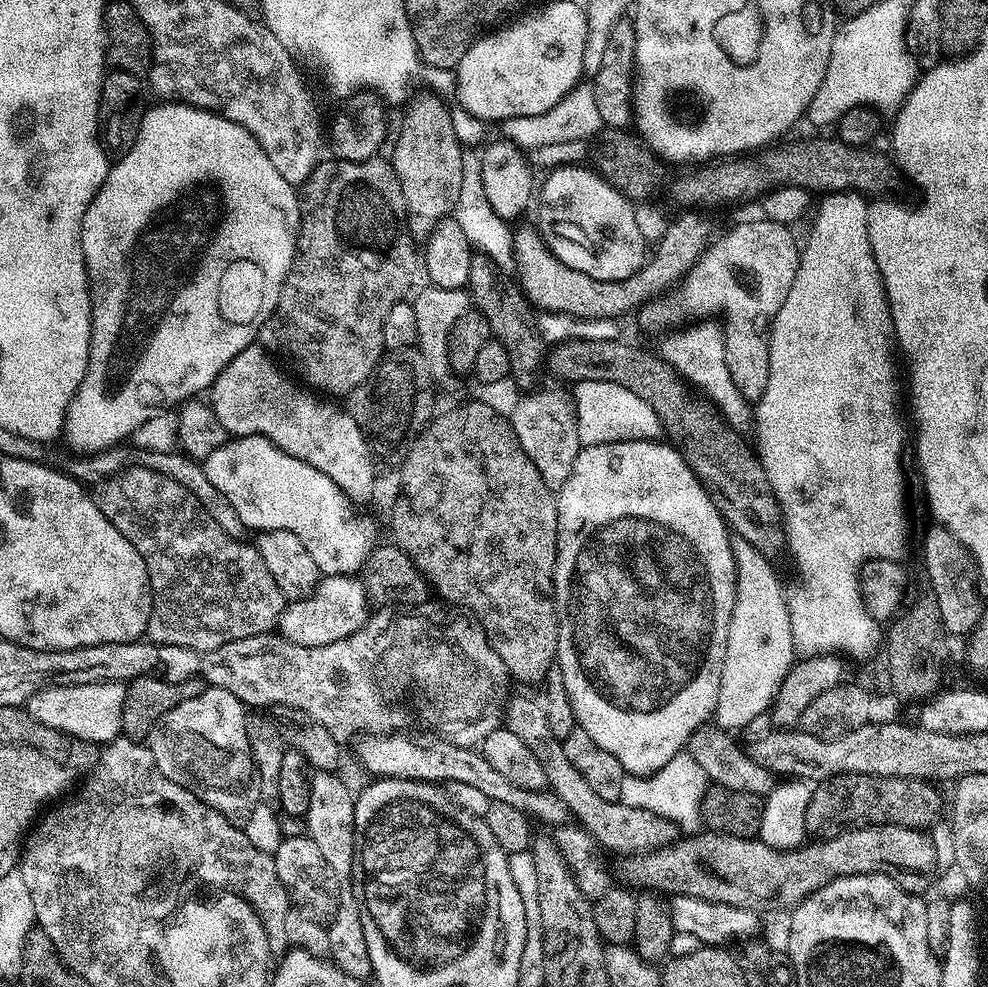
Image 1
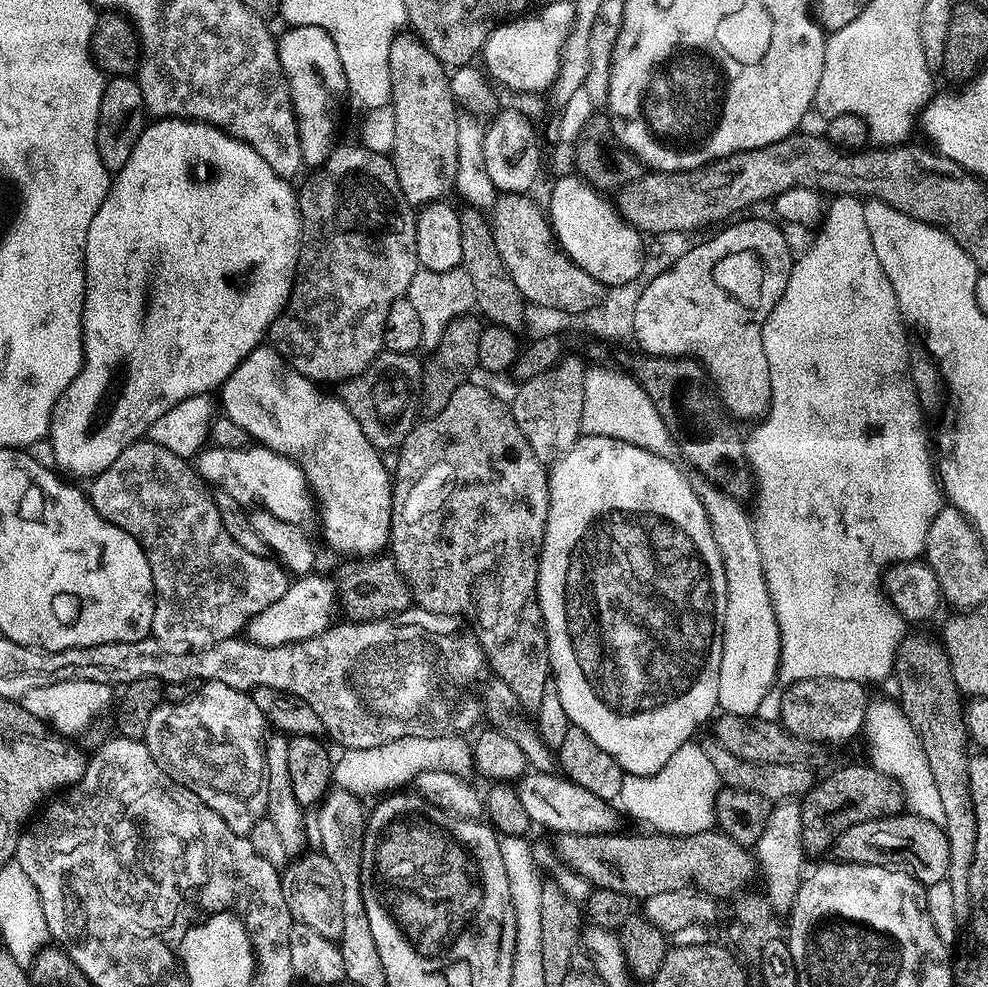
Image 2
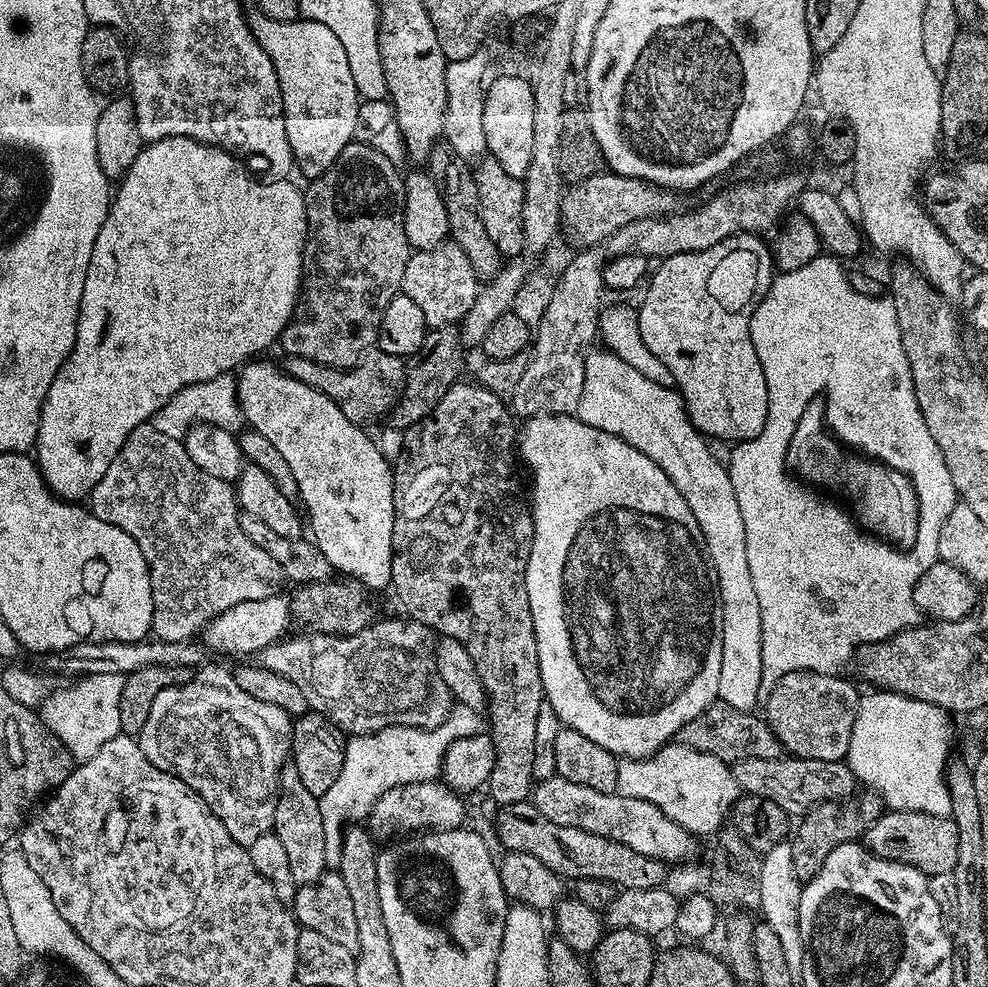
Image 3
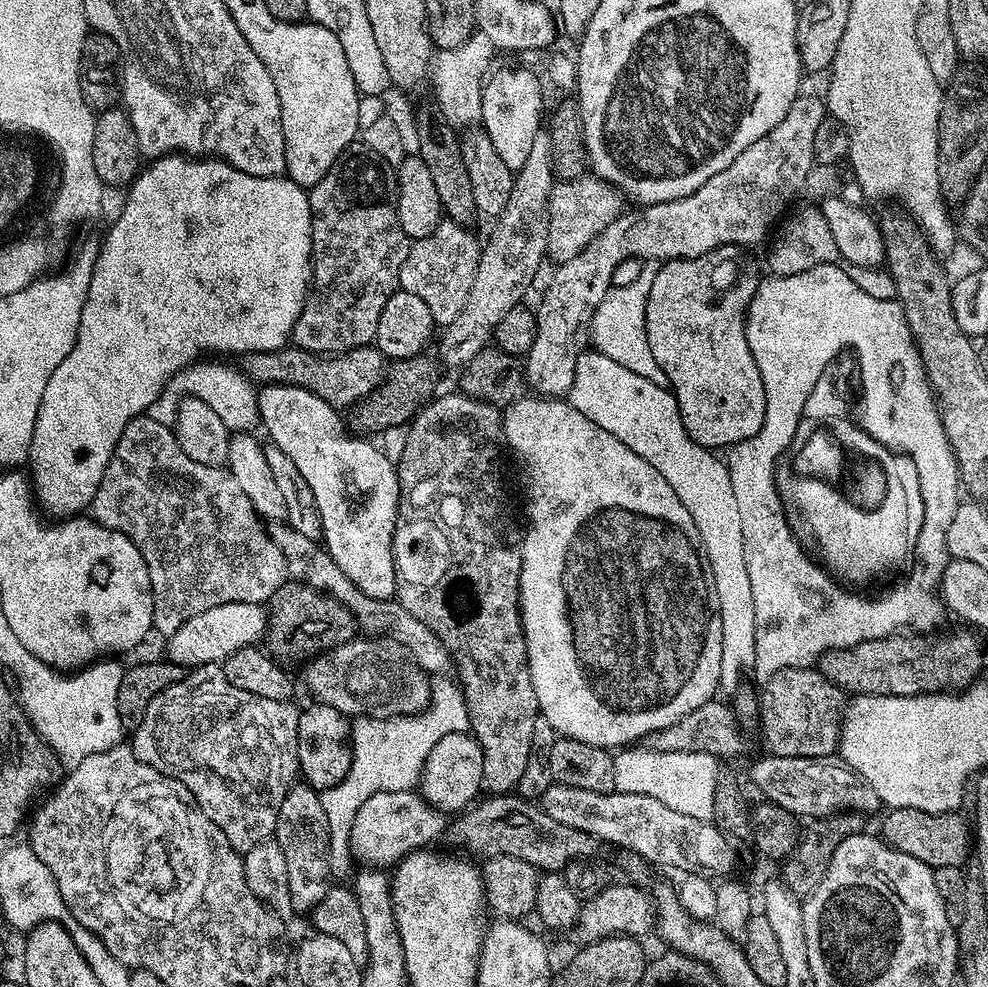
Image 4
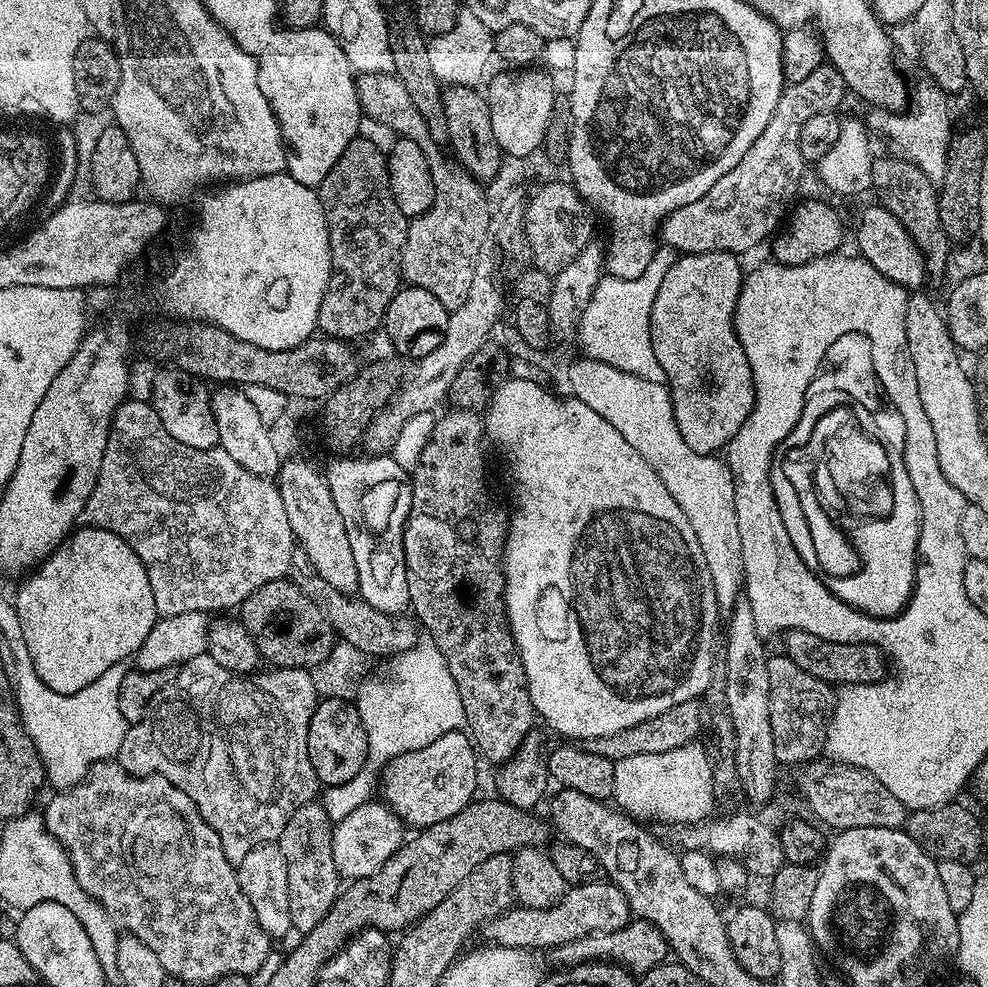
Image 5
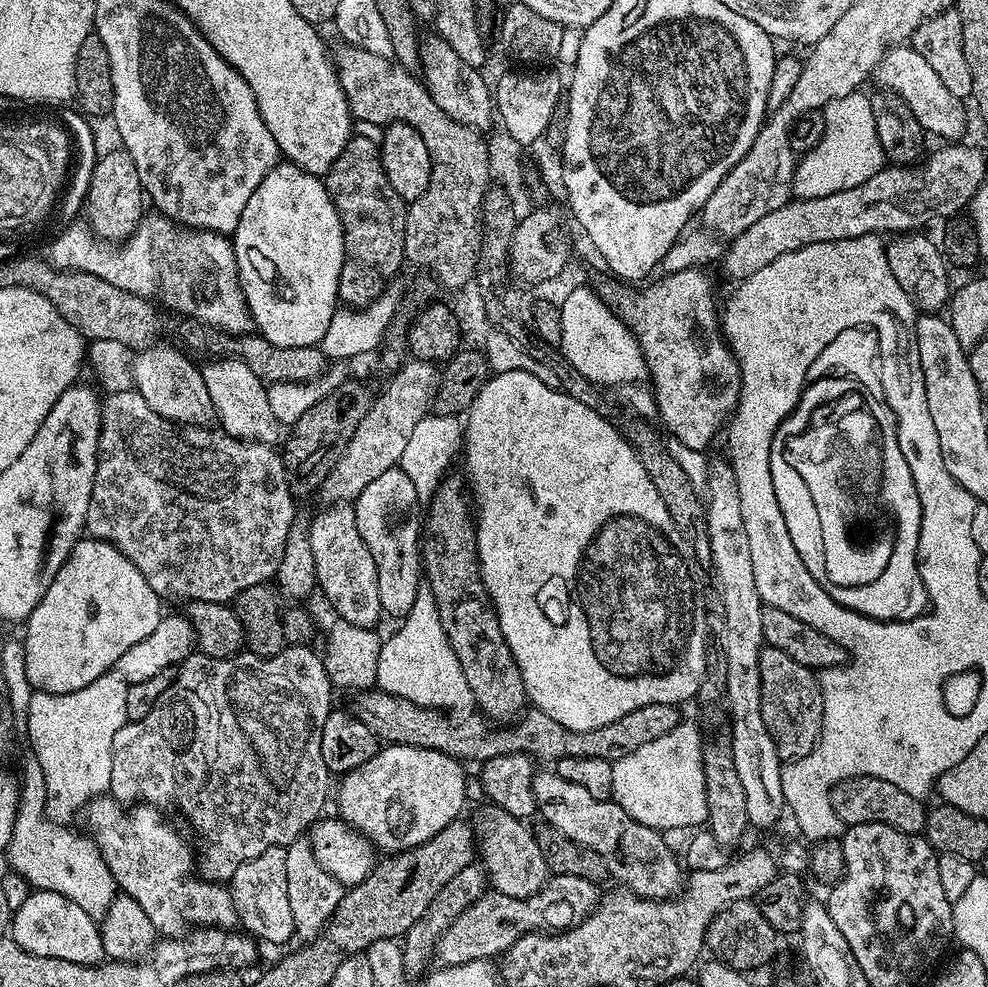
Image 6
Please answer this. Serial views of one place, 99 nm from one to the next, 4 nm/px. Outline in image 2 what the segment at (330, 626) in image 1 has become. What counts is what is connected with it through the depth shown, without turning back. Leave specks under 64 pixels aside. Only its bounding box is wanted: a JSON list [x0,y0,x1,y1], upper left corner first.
[246,574,337,648]

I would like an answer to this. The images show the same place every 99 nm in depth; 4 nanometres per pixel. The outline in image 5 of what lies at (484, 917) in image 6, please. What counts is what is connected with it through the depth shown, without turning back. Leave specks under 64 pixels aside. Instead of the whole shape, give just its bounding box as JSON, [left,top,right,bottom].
[482,882,633,950]

